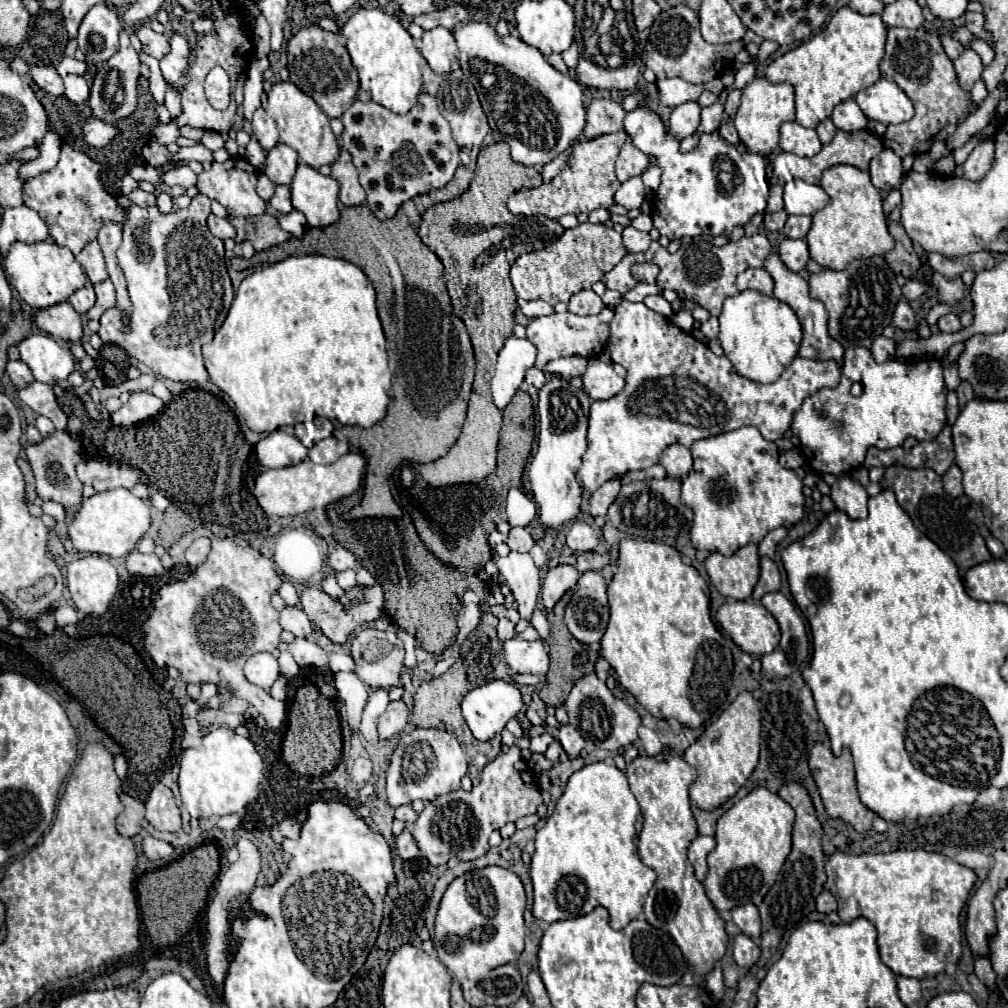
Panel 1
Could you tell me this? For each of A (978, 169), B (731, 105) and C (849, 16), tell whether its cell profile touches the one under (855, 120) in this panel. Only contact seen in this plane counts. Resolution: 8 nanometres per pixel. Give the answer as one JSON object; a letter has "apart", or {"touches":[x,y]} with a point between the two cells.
{"A":"apart","B":"apart","C":{"touches":[840,103]}}

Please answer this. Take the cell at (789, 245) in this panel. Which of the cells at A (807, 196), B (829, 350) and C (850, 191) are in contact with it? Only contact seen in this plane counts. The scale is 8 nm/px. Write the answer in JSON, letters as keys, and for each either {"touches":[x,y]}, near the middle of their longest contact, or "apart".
{"A":"apart","B":{"touches":[784,263]},"C":{"touches":[808,248]}}

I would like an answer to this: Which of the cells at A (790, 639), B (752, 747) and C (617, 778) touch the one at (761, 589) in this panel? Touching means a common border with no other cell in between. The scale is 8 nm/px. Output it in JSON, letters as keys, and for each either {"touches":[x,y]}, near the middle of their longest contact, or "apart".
{"A":{"touches":[768,593]},"B":"apart","C":"apart"}

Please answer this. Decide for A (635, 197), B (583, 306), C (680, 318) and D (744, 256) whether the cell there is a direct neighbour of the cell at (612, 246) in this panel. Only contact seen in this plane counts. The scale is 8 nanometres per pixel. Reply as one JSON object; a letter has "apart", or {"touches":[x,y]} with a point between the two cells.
{"A":"apart","B":{"touches":[578,292]},"C":"apart","D":{"touches":[614,266]}}

